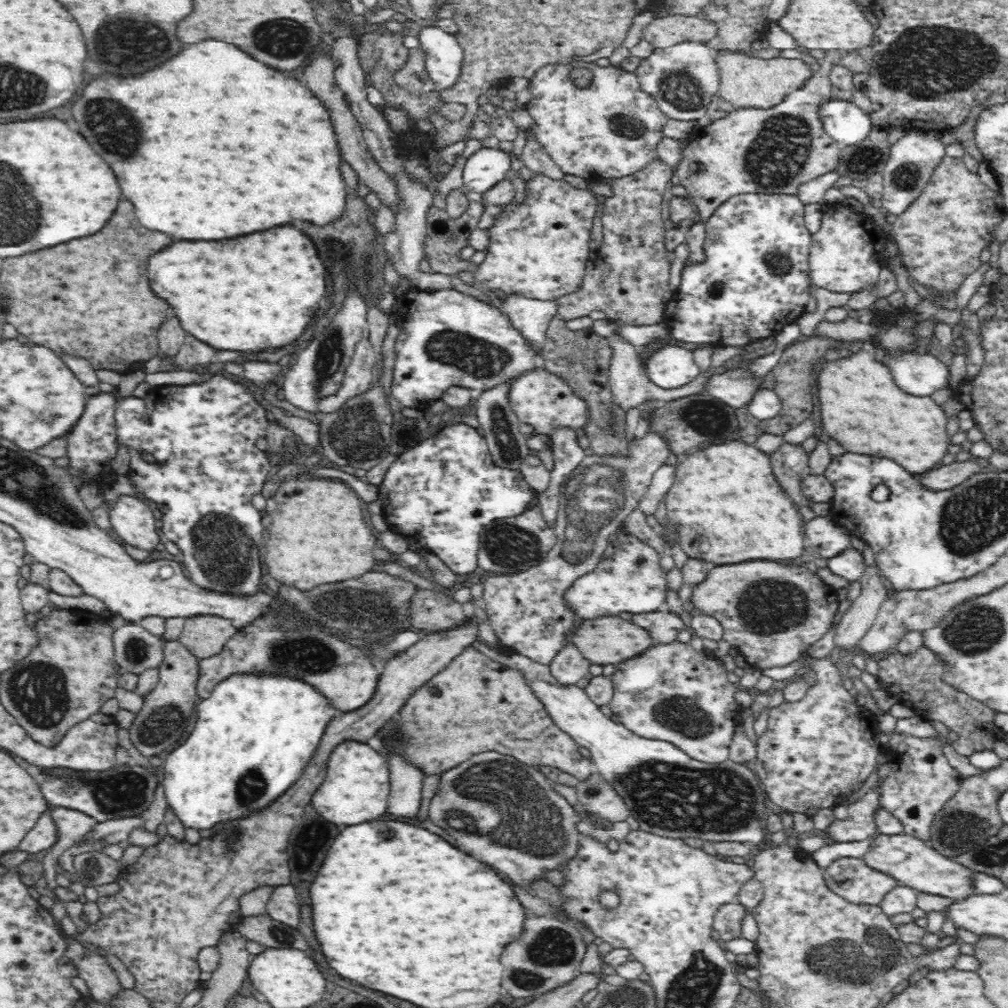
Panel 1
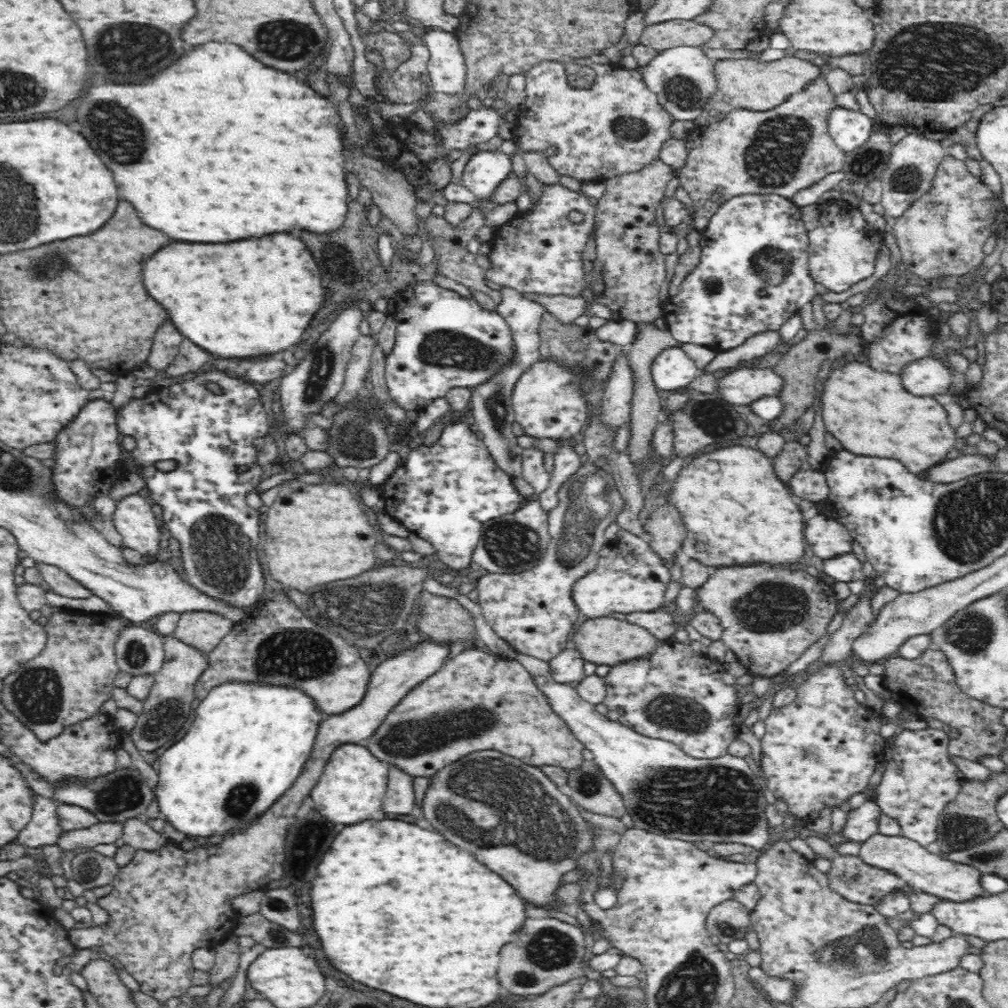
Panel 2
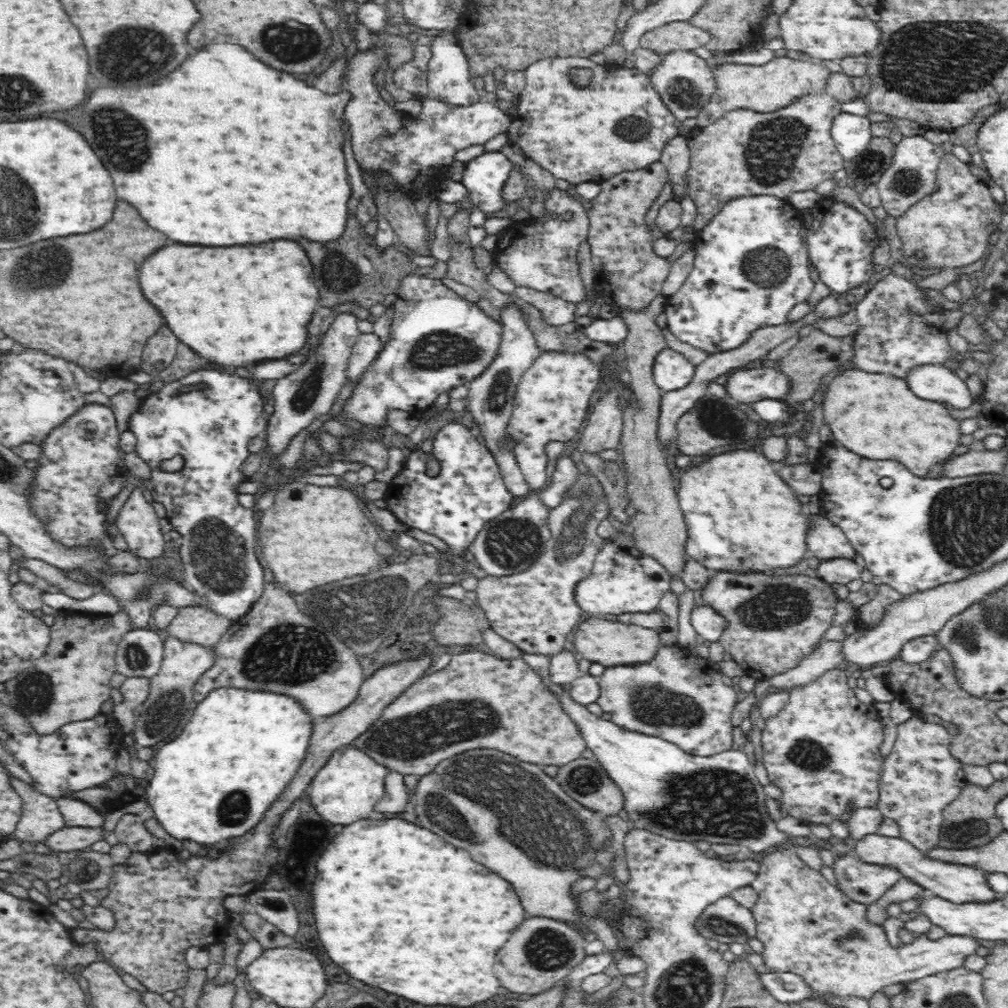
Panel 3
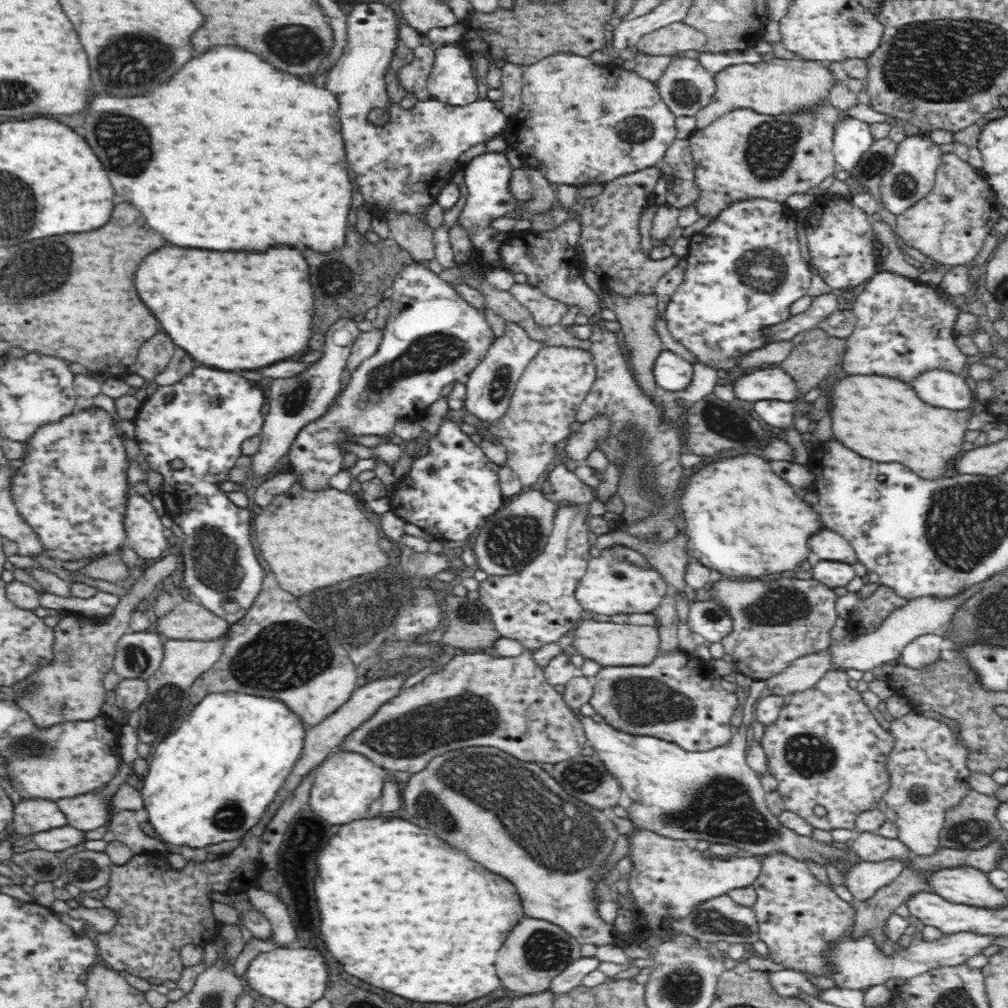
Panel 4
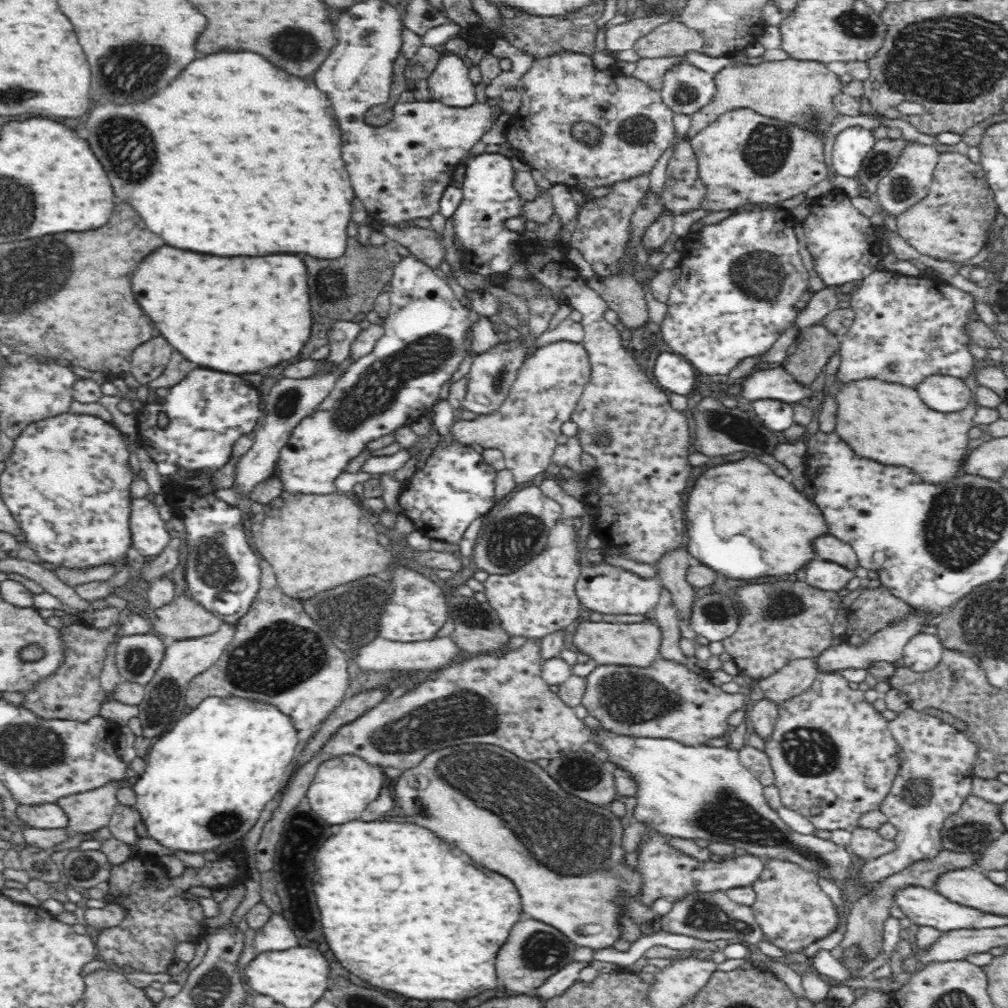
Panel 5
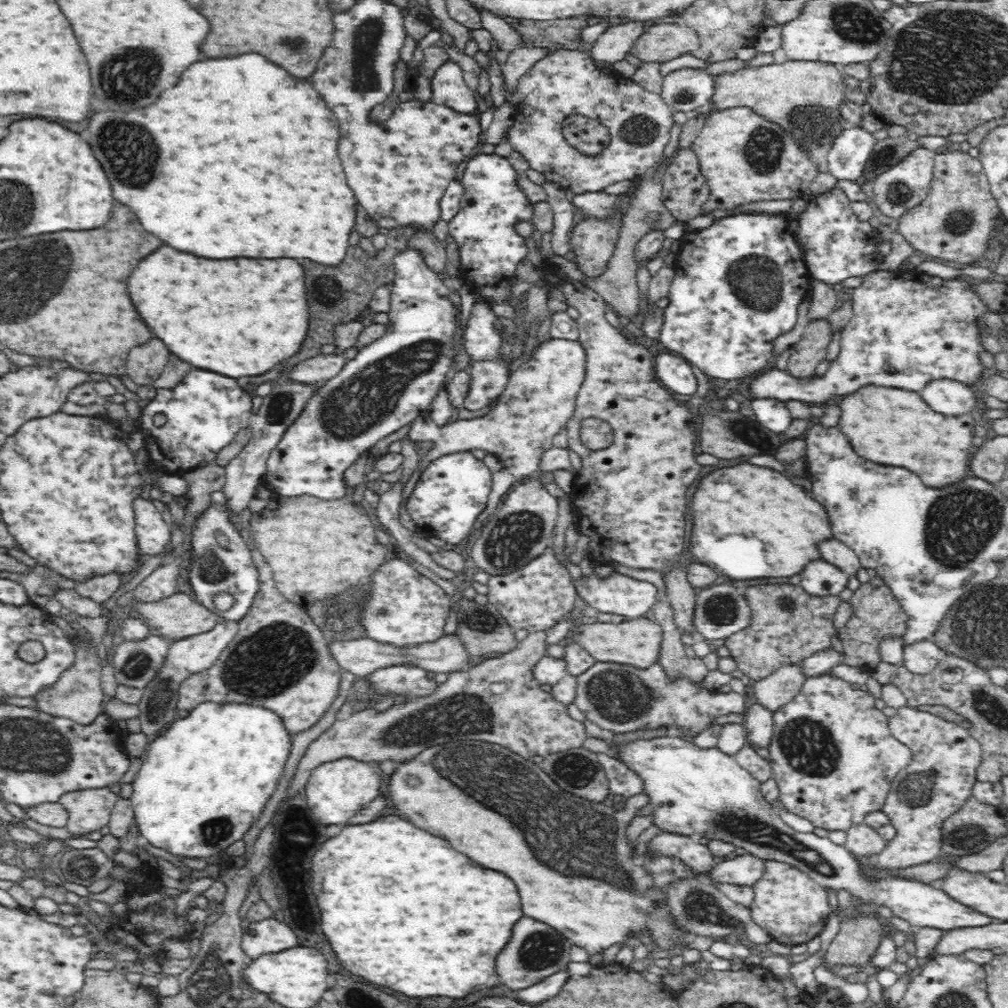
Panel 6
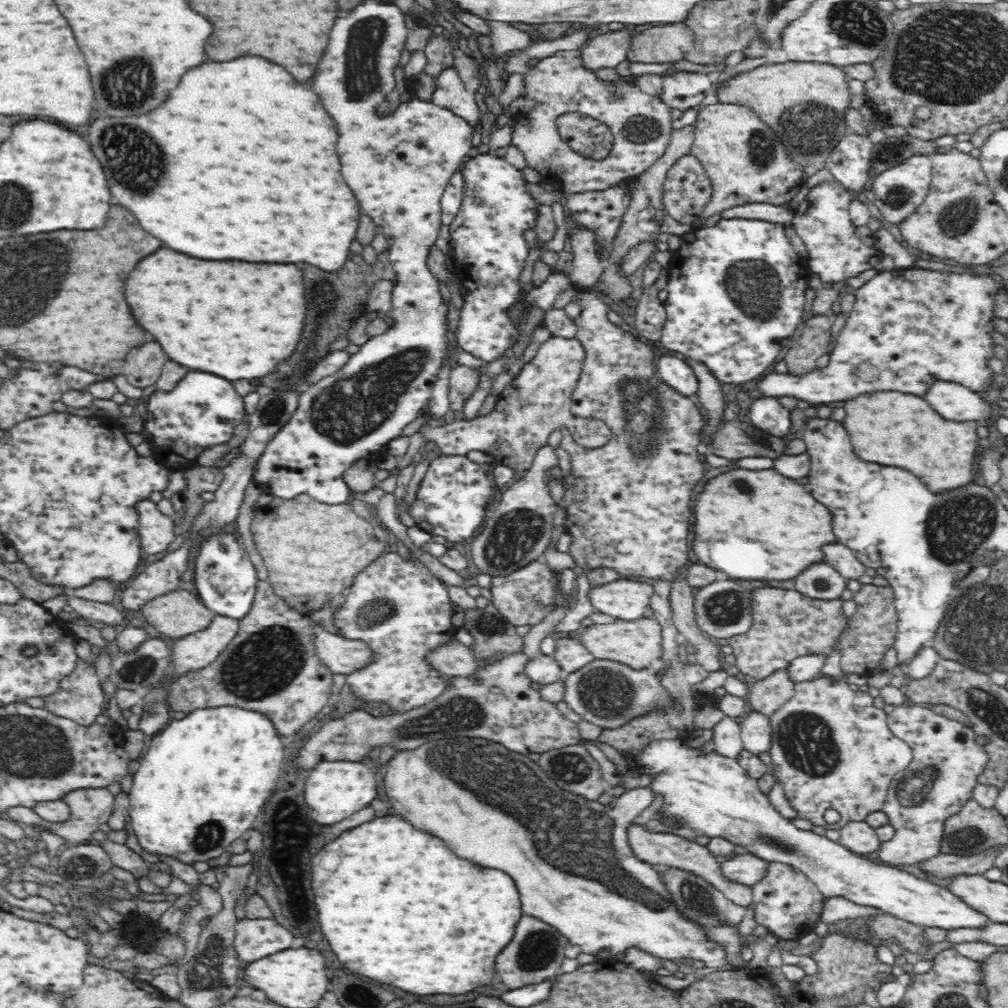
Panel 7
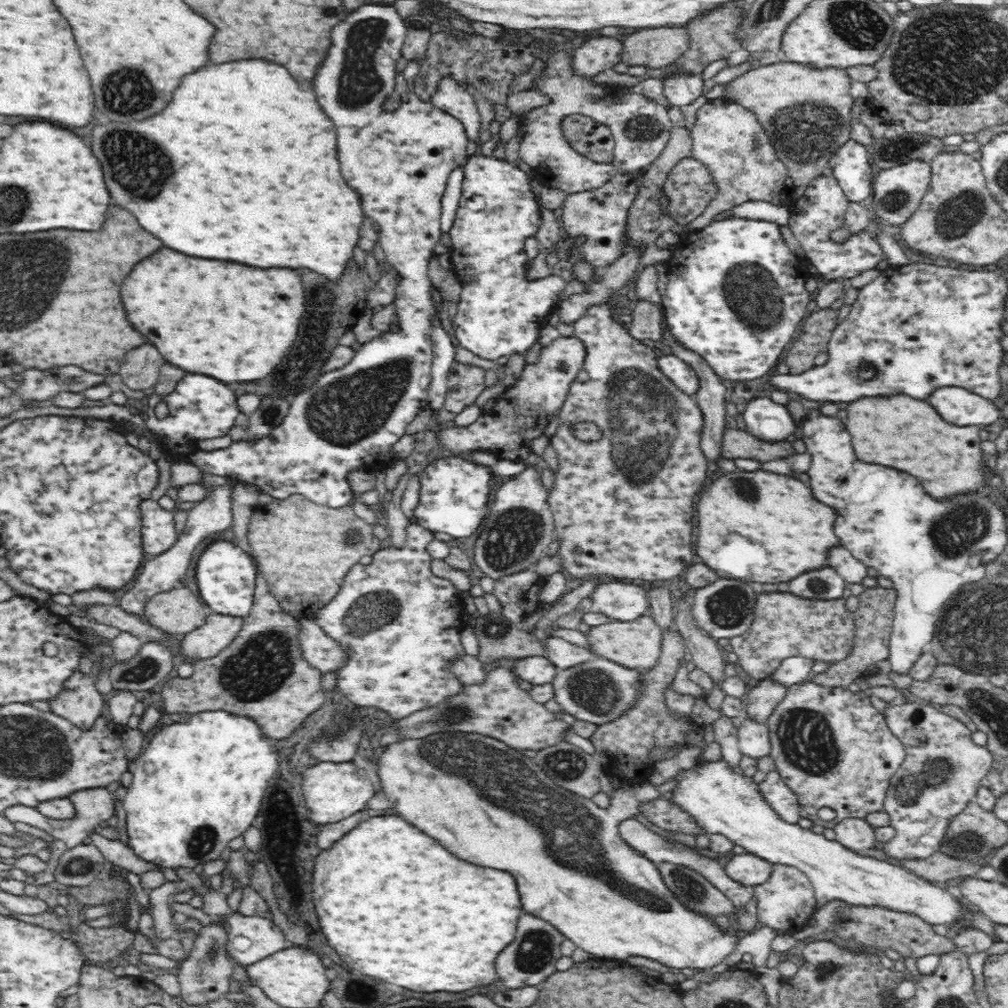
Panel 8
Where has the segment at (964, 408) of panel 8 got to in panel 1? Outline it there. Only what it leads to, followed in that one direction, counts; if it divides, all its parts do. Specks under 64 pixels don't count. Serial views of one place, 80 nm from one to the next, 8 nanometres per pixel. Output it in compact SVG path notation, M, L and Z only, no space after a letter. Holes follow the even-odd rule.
M937 352L898 356L888 365L898 386L914 396L928 397L948 384L949 368Z

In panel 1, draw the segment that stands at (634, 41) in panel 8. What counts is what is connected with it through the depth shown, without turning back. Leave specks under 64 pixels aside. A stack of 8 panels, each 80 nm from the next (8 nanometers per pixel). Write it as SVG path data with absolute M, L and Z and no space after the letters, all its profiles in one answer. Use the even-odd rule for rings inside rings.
M666 16L665 19L652 20L643 28L643 39L654 49L685 43L705 43L717 34L718 27L697 16Z

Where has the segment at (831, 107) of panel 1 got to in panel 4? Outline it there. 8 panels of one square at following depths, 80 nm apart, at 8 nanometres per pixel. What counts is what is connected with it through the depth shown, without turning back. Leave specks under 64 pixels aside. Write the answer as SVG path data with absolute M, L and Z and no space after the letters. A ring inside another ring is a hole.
M846 117L839 120L833 129L835 162L839 164L839 170L851 173L875 142L870 133L871 125L853 117Z

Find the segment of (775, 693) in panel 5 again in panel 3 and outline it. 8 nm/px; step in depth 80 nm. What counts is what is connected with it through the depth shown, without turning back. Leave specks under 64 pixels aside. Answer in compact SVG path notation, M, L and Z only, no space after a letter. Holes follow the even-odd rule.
M832 640L821 644L795 668L769 678L770 687L789 691L818 680L826 672L842 667L845 662L843 642Z

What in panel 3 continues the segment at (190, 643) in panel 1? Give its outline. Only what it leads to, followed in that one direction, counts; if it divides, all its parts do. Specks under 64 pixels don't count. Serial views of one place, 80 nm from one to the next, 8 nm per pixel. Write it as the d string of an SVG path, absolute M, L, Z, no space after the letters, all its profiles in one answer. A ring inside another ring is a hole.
M187 605L186 608L177 609L163 634L184 643L196 643L212 649L232 624L232 620L206 606Z

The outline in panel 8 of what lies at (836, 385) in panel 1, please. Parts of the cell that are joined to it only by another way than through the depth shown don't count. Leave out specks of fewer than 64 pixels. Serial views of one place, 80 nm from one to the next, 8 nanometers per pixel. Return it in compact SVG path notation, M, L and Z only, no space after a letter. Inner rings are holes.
M886 396L886 398L870 398L870 400L856 400L846 408L846 428L852 434L852 444L856 450L858 460L870 464L890 466L902 472L912 474L918 482L926 488L932 498L946 498L954 494L970 494L984 486L984 470L982 470L982 450L980 450L979 426L954 426L946 424L938 416L938 412L922 400L914 400L910 396Z

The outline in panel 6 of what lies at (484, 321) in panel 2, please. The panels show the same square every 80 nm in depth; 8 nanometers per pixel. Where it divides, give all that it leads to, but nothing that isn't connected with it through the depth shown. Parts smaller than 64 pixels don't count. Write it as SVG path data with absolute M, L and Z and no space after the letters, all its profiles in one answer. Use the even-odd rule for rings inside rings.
M408 248L406 252L402 254L397 254L393 258L393 263L395 266L395 278L392 284L392 289L390 293L390 306L387 312L389 316L389 322L386 327L386 332L378 337L378 340L371 341L370 344L364 346L360 349L356 356L347 360L344 368L340 370L338 376L334 376L332 380L328 380L318 392L314 398L306 400L306 406L302 408L302 413L294 423L292 423L286 429L286 432L282 434L278 444L275 445L274 450L270 452L268 460L266 460L266 482L278 492L285 497L297 497L300 495L310 495L322 500L334 500L341 499L344 494L346 494L346 485L343 481L344 471L358 460L358 457L362 453L370 451L370 448L382 440L385 436L390 436L394 434L397 430L400 430L402 426L406 424L411 424L414 420L420 417L420 412L422 410L428 410L430 404L434 402L434 397L438 394L438 390L443 388L444 376L448 374L452 362L454 362L454 334L456 334L456 308L454 304L450 301L450 288L444 285L443 276L434 273L431 268L425 263L422 252L420 249Z

